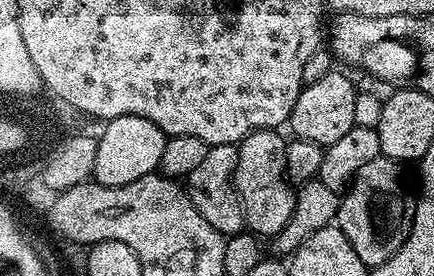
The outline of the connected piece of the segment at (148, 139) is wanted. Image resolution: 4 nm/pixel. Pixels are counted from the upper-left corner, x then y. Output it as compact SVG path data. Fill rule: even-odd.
M118 116L108 120L105 134L97 140L97 158L91 163L94 183L120 188L129 182L137 182L137 178L152 175L158 169L168 139L156 124L149 122L149 118Z

